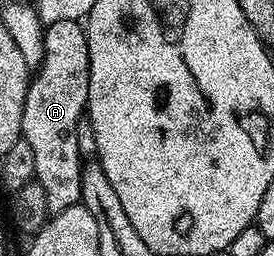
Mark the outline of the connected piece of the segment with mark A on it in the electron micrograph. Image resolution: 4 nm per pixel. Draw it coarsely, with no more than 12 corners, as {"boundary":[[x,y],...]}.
{"boundary":[[54,20],[28,83],[20,133],[49,215],[81,201],[78,122],[90,52]]}

